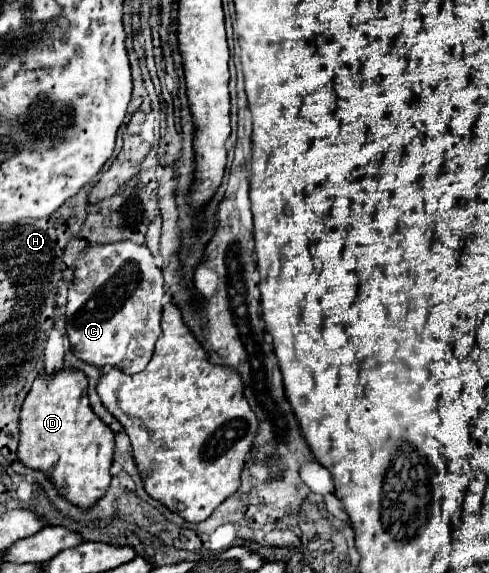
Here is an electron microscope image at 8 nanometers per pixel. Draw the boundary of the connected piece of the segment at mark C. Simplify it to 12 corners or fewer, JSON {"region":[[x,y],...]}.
{"region":[[144,244],[88,246],[66,332],[128,374],[162,334],[164,274]]}

